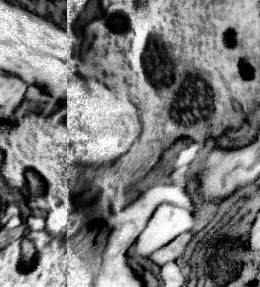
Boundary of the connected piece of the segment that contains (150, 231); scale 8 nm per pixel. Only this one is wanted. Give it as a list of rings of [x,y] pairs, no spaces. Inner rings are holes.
[[[161,204],[159,210],[155,210],[153,216],[149,218],[141,236],[137,238],[135,250],[139,256],[147,258],[151,252],[159,250],[167,242],[171,242],[175,236],[189,232],[193,224],[195,220],[189,210],[173,206],[173,204]],[[181,226],[187,226],[187,228],[181,228]]]

